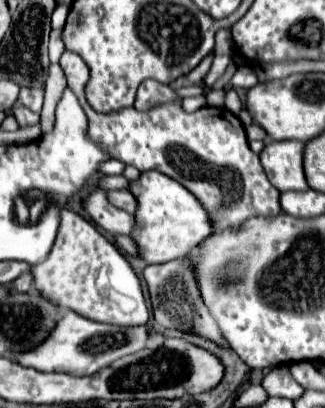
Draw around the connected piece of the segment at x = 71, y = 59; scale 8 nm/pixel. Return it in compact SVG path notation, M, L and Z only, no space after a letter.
M64 53L60 59L68 87L76 93L86 117L88 137L106 149L112 159L126 165L134 165L138 171L156 169L180 185L184 185L204 205L212 221L212 233L236 227L250 217L278 215L280 191L270 185L258 155L248 147L244 127L240 119L228 109L202 107L194 113L186 113L182 103L164 103L150 111L136 111L134 107L120 109L116 113L94 111L86 97L84 85L88 81L88 67L76 53Z

